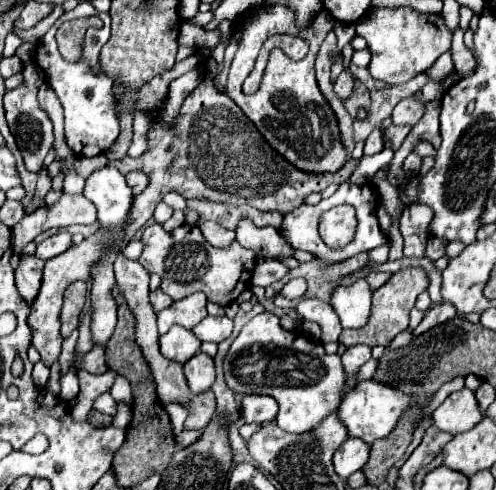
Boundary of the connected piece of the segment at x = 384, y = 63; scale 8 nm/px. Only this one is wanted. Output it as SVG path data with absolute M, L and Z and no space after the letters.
M410 6L368 10L368 14L358 20L358 34L366 38L372 52L368 64L370 74L386 84L408 82L416 74L426 72L452 44L452 32L441 14L420 13Z

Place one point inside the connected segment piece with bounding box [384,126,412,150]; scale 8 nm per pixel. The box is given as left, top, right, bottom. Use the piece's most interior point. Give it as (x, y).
(395, 136)

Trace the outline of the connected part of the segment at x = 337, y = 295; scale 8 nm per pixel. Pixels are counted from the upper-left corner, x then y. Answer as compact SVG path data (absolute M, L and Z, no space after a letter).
M356 280L350 286L334 288L330 296L330 304L340 316L342 328L360 328L364 326L364 322L368 322L370 296L372 290L368 292L366 280Z

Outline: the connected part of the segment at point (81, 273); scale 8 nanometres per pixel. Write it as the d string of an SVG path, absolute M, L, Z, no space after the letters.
M100 230L96 234L92 234L90 238L84 238L82 244L72 246L70 250L66 250L64 254L52 258L46 262L44 266L44 276L42 276L42 286L38 296L34 298L32 304L32 314L30 314L30 326L32 326L32 346L40 352L42 362L46 366L54 364L60 356L62 350L62 334L60 334L60 306L62 306L62 294L68 288L68 284L76 282L76 280L88 280L90 278L90 268L92 262L96 262L96 258L100 258L100 242L96 242Z

